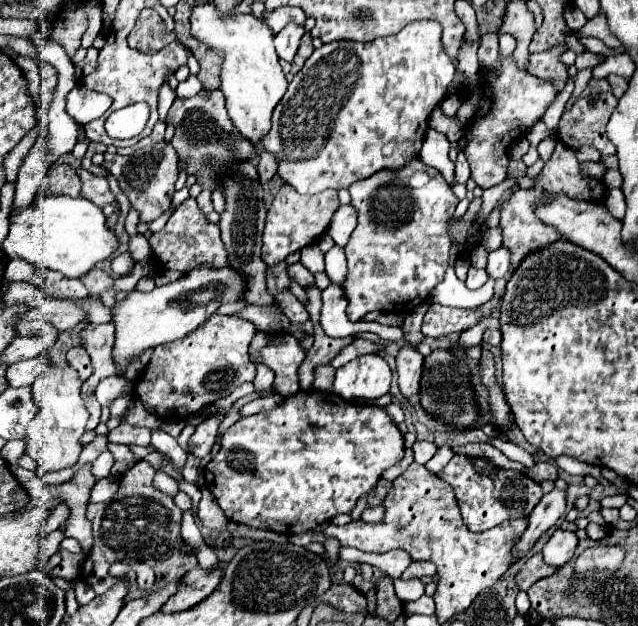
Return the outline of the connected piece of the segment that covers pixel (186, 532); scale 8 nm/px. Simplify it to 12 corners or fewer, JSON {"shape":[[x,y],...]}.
{"shape":[[188,510],[182,518],[182,538],[200,546],[202,532]]}

